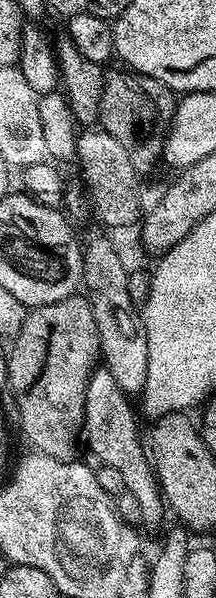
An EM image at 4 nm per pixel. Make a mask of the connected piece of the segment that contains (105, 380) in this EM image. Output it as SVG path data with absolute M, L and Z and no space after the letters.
M105 367L95 369L85 395L84 441L85 444L87 441L99 464L118 470L124 480L125 489L139 500L141 526L154 529L166 516L165 498L162 496L149 452L143 438L142 441L140 439L136 417L129 401L129 396L116 383L112 373Z

